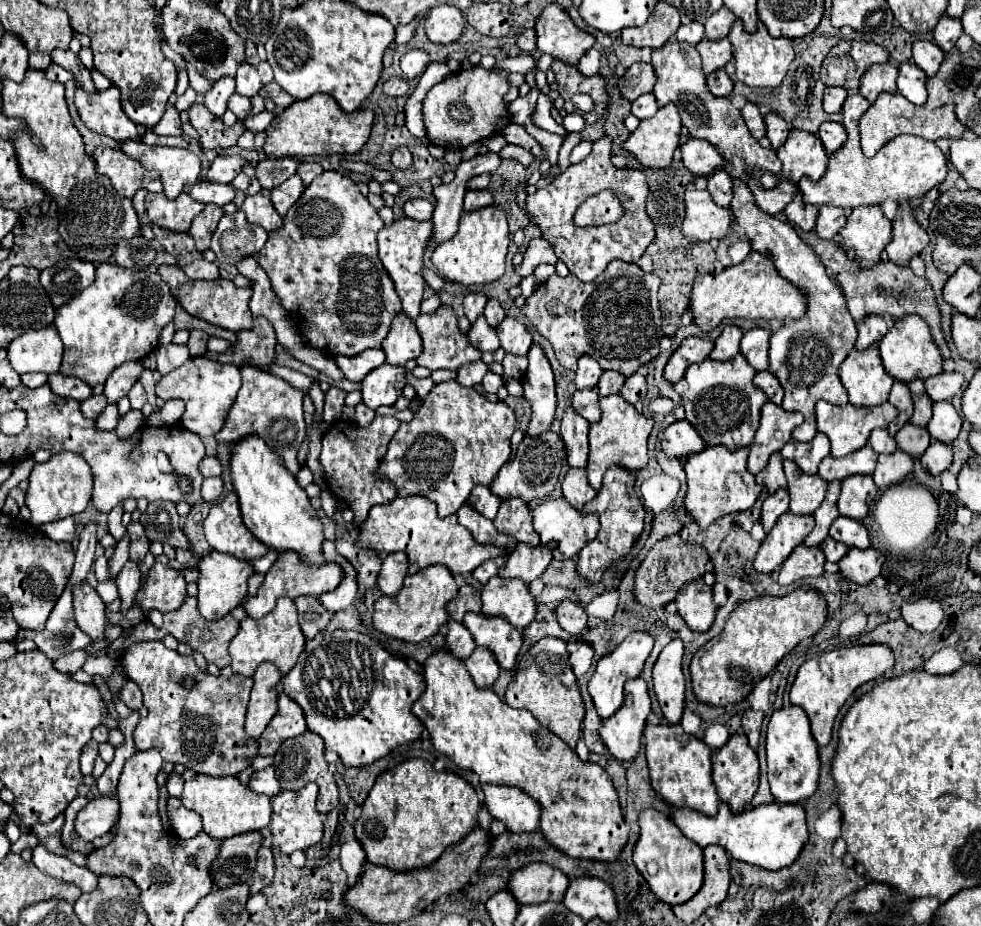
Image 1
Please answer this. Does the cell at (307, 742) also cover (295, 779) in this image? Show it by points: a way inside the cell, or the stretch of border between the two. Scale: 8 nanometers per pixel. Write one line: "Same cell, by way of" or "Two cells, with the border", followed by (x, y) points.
Same cell, by way of (299, 761)

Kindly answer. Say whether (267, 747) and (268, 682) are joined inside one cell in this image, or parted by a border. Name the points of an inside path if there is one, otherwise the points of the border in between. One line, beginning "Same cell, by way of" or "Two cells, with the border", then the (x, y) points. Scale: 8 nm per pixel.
Two cells, with the border (259, 739), (268, 723), (278, 713), (280, 689)

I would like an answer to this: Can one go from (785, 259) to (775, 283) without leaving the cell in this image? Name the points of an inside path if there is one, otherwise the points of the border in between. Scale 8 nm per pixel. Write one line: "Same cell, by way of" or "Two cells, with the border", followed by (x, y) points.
Two cells, with the border (758, 253), (770, 256), (778, 273), (781, 273), (782, 277), (791, 281), (794, 285), (799, 285), (800, 289), (803, 290)

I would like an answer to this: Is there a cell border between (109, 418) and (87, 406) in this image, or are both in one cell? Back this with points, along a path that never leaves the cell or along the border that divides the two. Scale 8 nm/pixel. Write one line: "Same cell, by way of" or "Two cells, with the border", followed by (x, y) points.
Two cells, with the border (96, 420), (102, 414), (102, 411), (104, 411), (104, 409), (109, 404)

